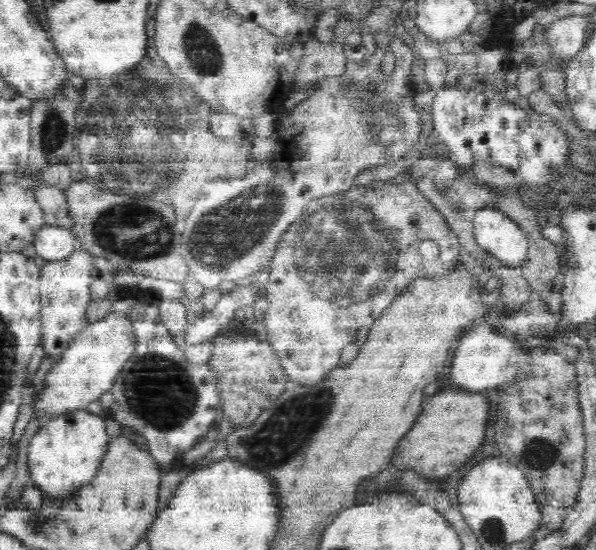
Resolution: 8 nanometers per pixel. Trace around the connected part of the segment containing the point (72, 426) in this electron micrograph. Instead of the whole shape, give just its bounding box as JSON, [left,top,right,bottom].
[28,410,112,496]

